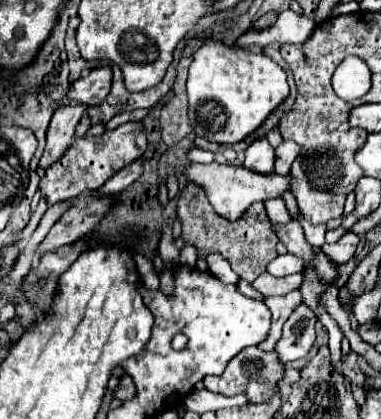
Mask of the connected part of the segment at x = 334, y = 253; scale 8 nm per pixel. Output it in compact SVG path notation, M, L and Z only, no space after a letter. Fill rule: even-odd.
M348 233L348 235L344 235L340 241L336 241L336 243L332 243L332 245L324 245L324 247L322 247L322 253L328 255L328 259L330 259L334 265L344 265L344 263L348 263L348 261L354 257L356 245L358 245L358 235Z

